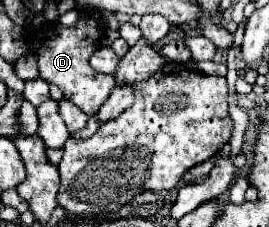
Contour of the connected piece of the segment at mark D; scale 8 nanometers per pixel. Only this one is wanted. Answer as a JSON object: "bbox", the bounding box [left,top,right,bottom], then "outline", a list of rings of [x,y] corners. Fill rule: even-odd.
{"bbox":[33,16,115,116],"outline":[[[91,16],[79,18],[79,24],[75,28],[63,28],[61,24],[57,24],[49,36],[33,36],[33,50],[39,58],[39,76],[51,84],[57,84],[63,92],[63,98],[79,106],[87,116],[97,114],[115,88],[115,76],[99,74],[89,66],[89,56],[101,44],[101,32],[103,28],[99,20]],[[41,38],[45,40],[41,42]]]}

